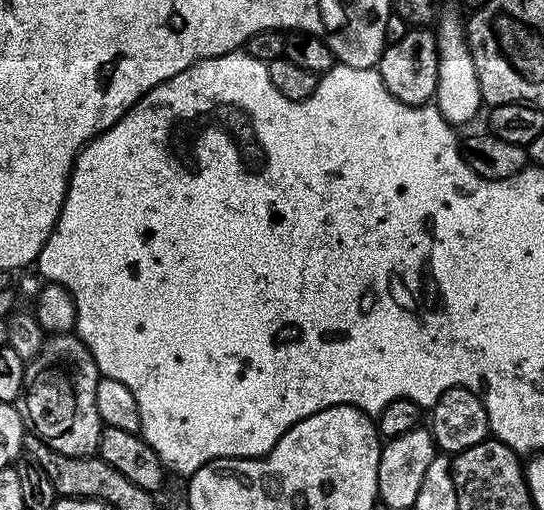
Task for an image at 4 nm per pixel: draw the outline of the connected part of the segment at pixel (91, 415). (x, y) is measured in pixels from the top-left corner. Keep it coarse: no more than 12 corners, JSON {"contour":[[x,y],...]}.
{"contour":[[75,334],[44,341],[22,396],[54,451],[100,447],[102,379]]}

